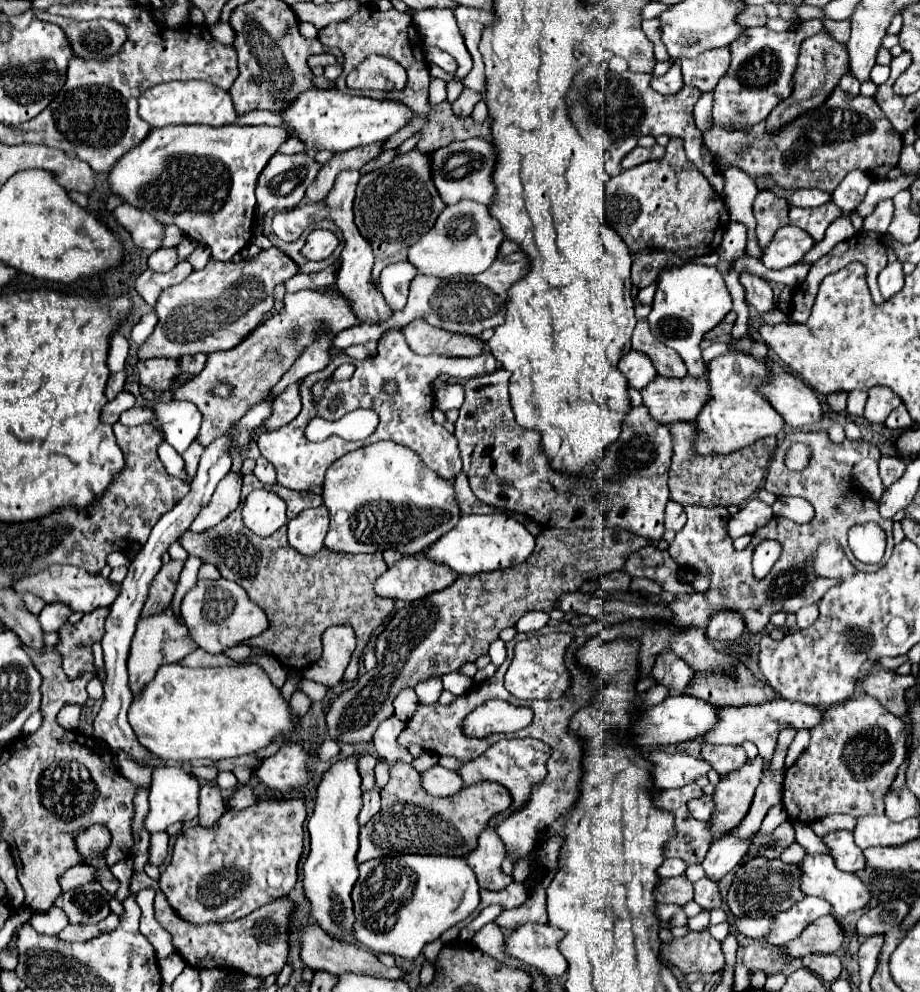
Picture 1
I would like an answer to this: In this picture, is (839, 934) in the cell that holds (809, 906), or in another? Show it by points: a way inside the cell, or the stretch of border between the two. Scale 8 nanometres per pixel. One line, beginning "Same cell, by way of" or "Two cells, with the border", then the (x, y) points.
Two cells, with the border (782, 947), (786, 943), (798, 938), (804, 929), (810, 923), (816, 921), (816, 919), (832, 914)

